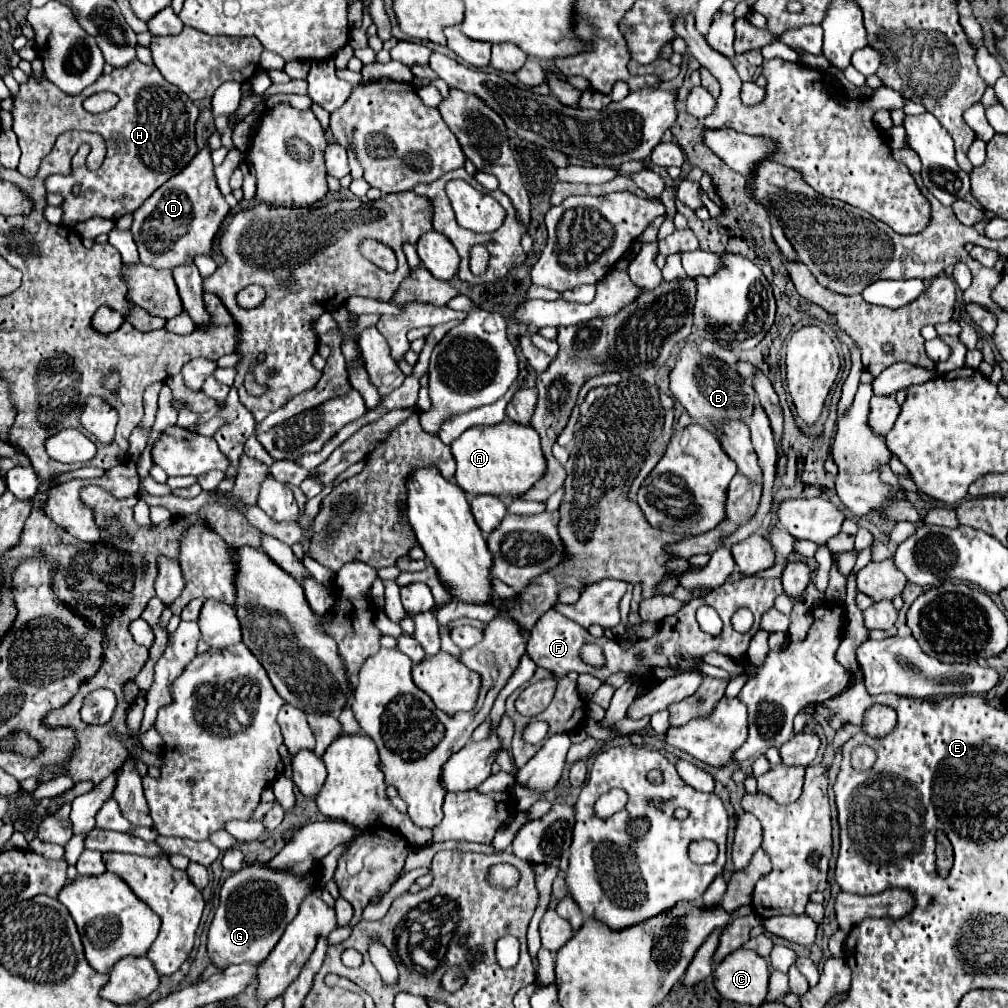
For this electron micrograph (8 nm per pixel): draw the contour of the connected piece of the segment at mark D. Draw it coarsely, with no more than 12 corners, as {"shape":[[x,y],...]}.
{"shape":[[210,150],[134,212],[140,262],[210,256],[228,214]]}

